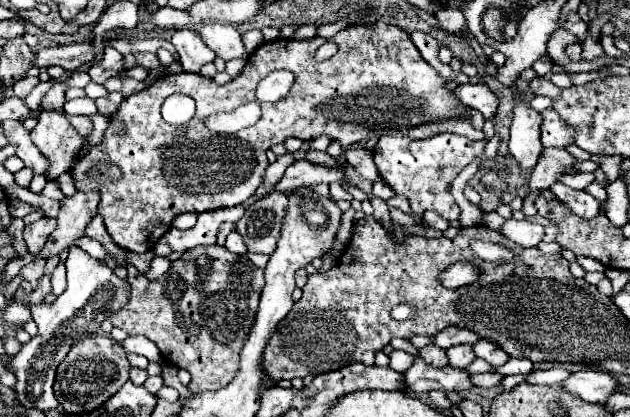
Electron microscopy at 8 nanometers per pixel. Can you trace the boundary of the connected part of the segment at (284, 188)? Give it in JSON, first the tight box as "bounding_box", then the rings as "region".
{"bounding_box":[272,160,344,194],"region":[[[298,160],[286,168],[286,174],[280,178],[280,182],[272,190],[284,194],[298,186],[314,186],[320,182],[332,184],[332,182],[340,182],[342,178],[344,178],[344,172],[338,168],[324,168],[308,160]]]}

